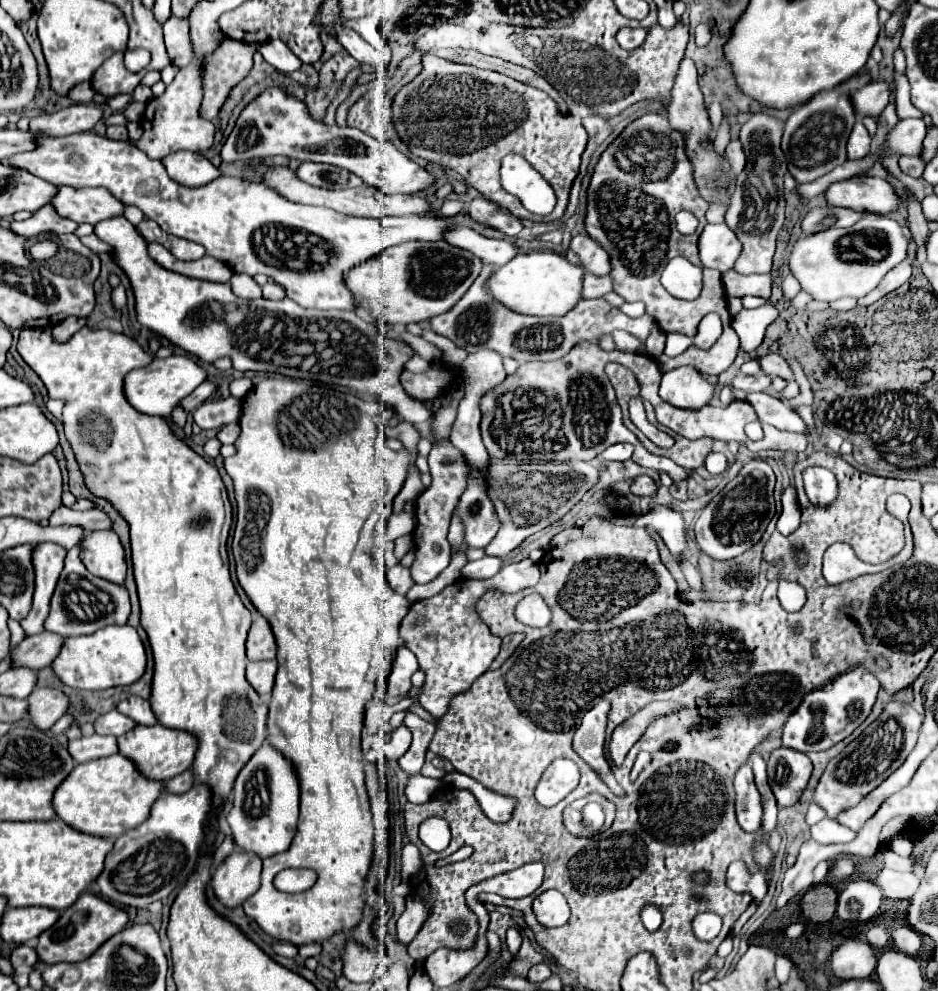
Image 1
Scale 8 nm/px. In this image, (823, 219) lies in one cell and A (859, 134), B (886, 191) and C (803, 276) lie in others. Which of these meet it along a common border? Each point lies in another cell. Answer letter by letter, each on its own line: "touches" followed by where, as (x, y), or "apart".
A: apart
B: touches (846, 207)
C: touches (834, 226)

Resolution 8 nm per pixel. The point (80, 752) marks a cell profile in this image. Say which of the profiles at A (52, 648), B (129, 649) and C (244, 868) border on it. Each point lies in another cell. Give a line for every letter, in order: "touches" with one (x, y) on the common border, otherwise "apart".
A: apart
B: apart
C: apart

